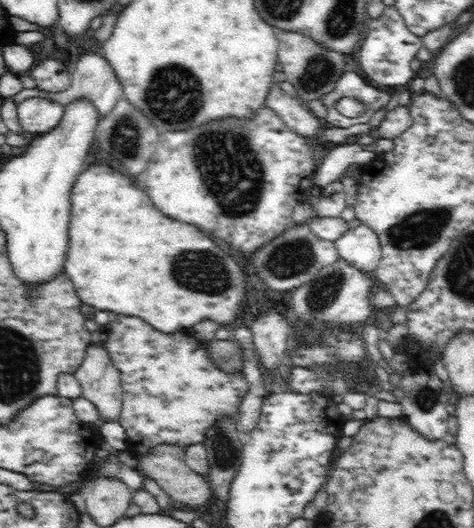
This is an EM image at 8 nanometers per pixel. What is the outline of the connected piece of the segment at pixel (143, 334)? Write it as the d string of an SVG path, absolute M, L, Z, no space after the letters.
M115 315L106 325L109 330L104 342L109 359L121 374L123 398L119 422L126 430L127 445L135 455L150 451L162 443L185 448L203 443L207 429L222 416L238 419L238 405L248 381L244 374L230 376L214 367L207 351L196 338L188 335L168 337L147 321L136 317Z

